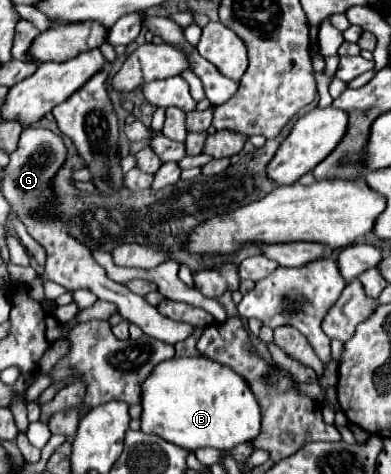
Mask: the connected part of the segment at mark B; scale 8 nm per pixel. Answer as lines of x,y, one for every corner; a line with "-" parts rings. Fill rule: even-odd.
193,356
193,358
171,358
167,362
161,362
155,370
155,374
151,374
151,378
147,378
147,382
143,382
143,416
141,416
141,430
143,432
153,432
153,434
159,434
161,438
165,438
167,442
173,442
175,446
181,446
185,450
197,450
197,448
205,448
205,446
211,446
211,448
221,448
221,450
231,450
233,446
241,444
241,442
249,442
249,440
255,440
261,432
261,406
255,398
255,394
251,392
251,388
247,386
247,382
235,374
231,368
215,362
215,360
209,360
205,356

